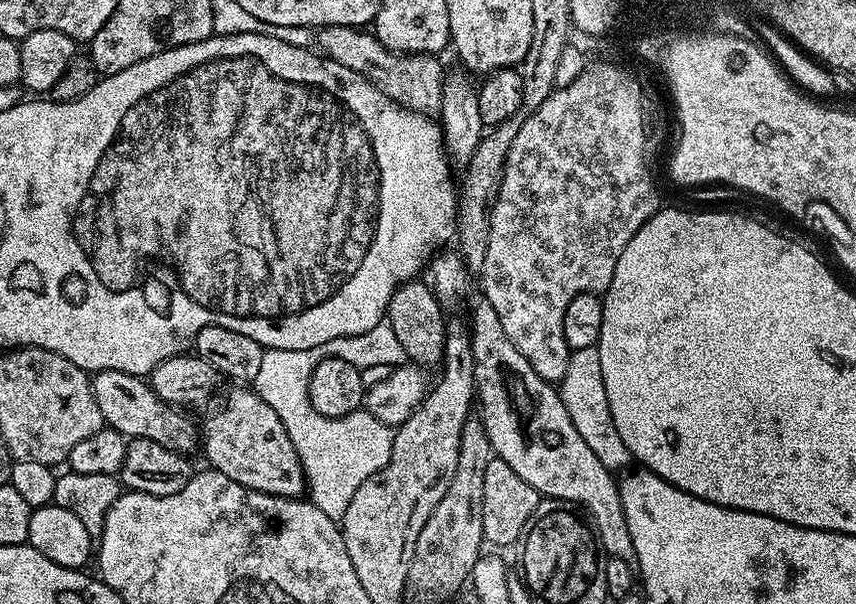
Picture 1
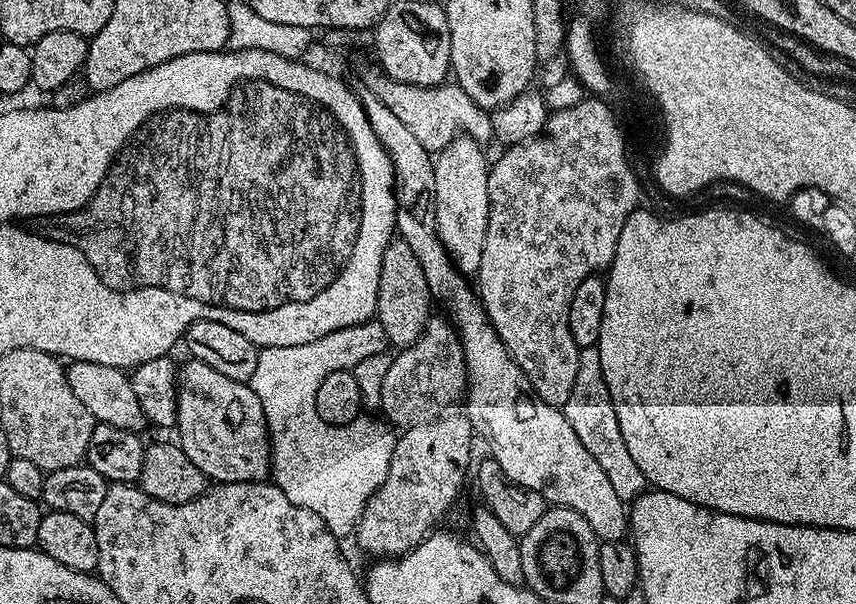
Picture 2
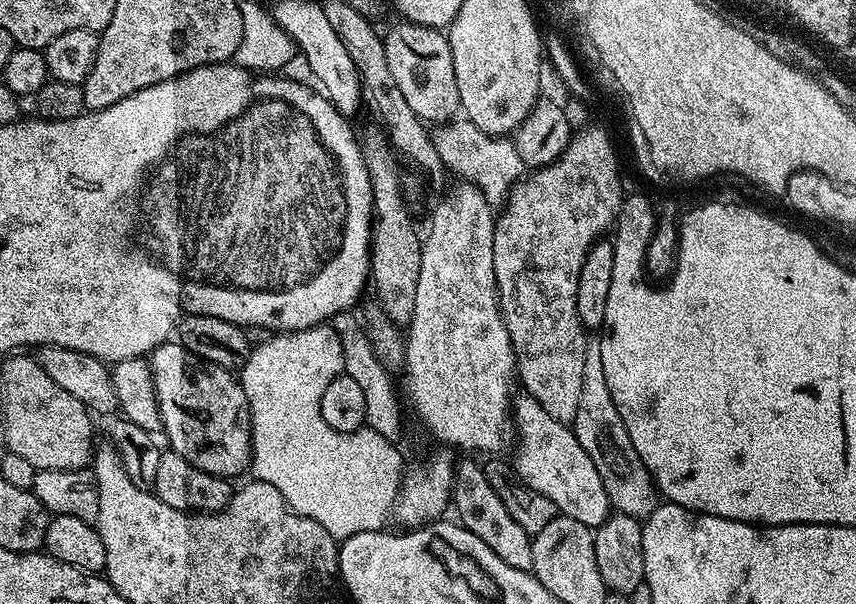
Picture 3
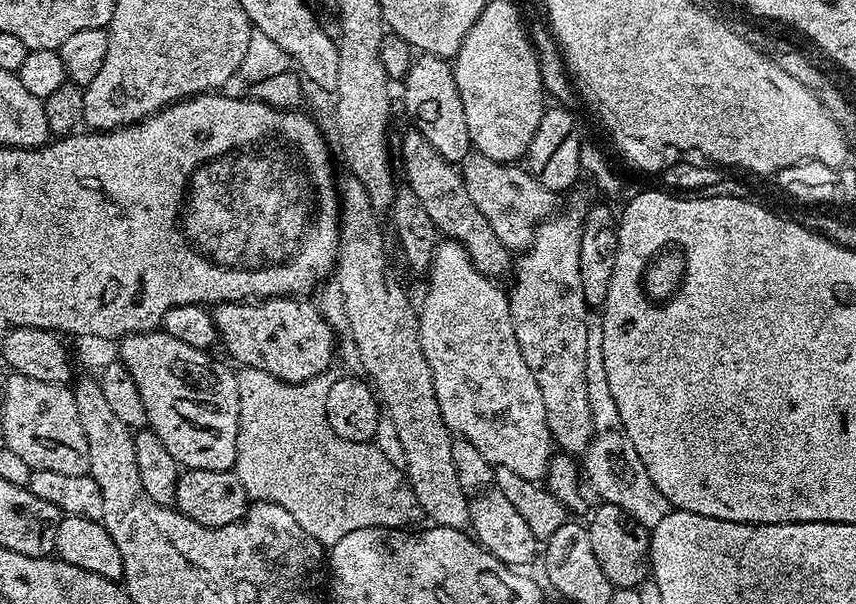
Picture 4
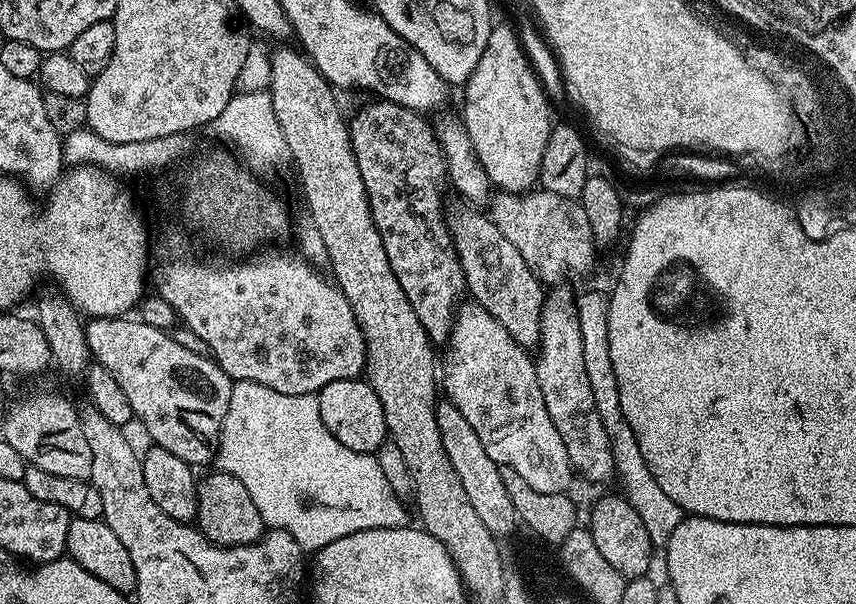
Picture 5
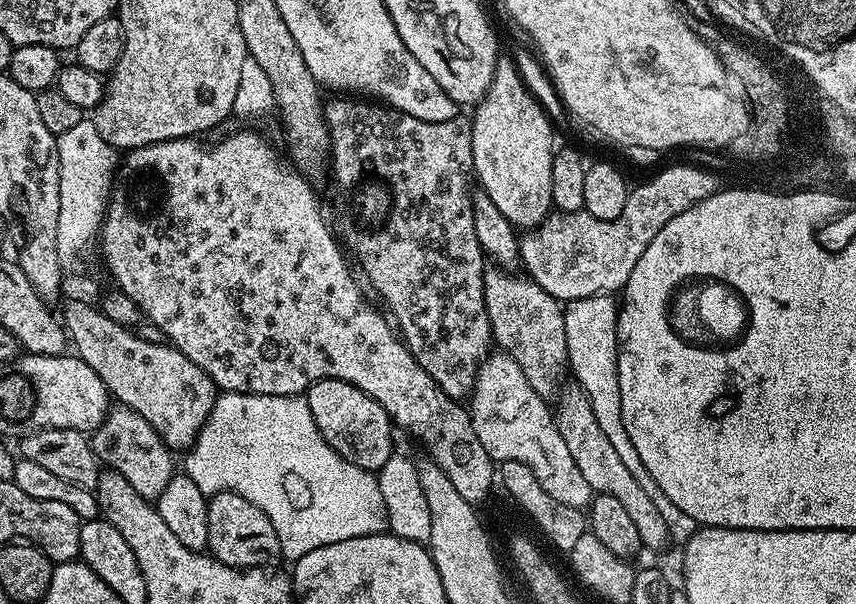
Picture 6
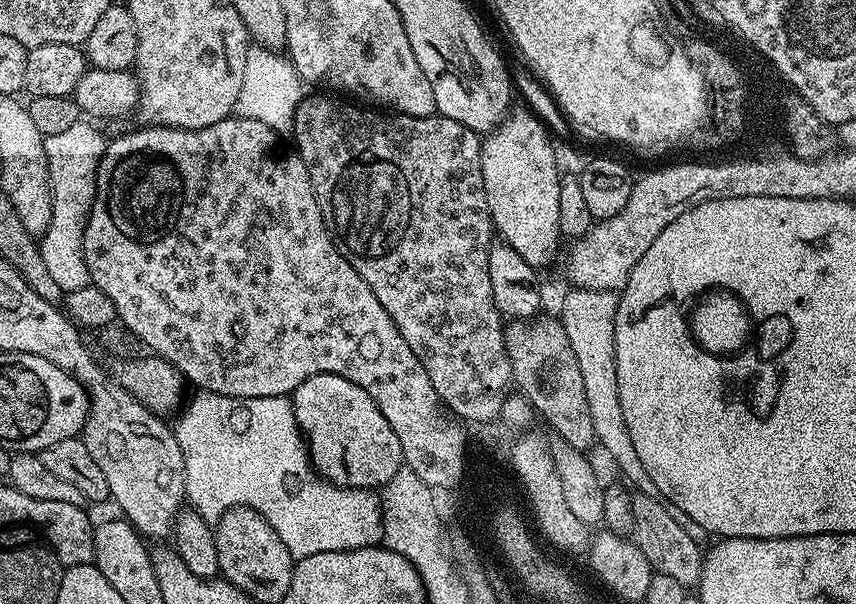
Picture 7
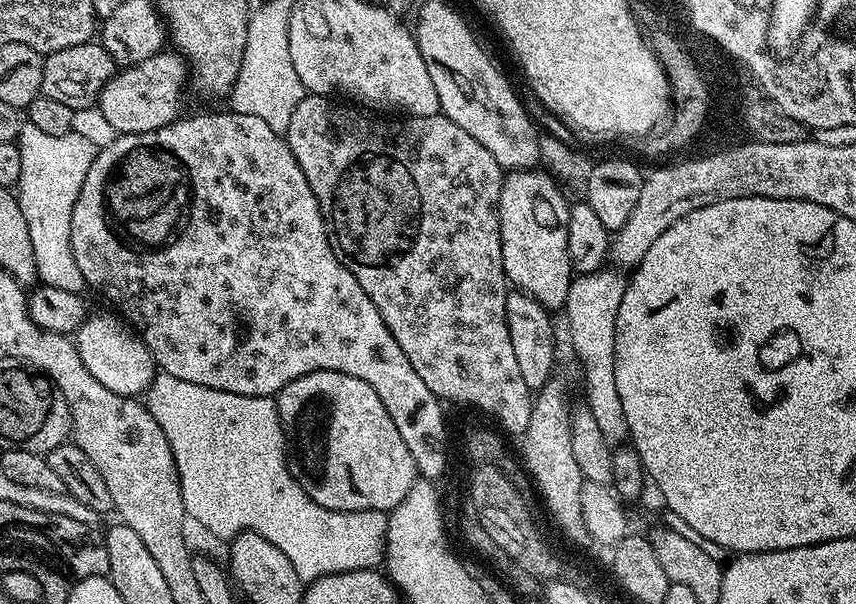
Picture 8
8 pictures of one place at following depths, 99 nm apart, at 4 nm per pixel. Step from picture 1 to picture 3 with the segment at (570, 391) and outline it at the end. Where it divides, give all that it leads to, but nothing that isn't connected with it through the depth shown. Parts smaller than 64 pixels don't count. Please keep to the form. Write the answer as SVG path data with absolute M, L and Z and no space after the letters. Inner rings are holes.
M596 338L589 339L586 346L586 362L582 362L582 394L578 398L578 414L570 427L578 442L582 442L582 450L594 458L594 466L598 474L602 474L602 486L606 486L613 509L641 522L647 520L656 509L658 489L642 458L638 458L638 450L634 450L630 434L626 434L626 426L618 414L618 406L614 406L614 398L610 398L610 386L606 386L606 374L602 371L602 350Z

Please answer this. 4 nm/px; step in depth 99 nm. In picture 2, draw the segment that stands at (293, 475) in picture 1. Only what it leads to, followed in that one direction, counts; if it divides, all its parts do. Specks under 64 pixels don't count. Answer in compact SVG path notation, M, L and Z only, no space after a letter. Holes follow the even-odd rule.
M191 358L185 361L178 368L175 431L180 432L178 443L186 458L190 458L190 462L194 462L194 466L216 484L267 481L272 470L272 437L268 435L268 423L262 402L258 402L258 394L254 394L245 381L226 378L226 374L218 374L214 366L206 366L206 362Z

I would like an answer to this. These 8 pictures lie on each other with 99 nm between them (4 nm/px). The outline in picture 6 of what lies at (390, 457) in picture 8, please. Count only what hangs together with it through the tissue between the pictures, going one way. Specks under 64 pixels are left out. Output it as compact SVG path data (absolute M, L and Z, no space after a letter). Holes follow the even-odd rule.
M319 380L309 386L306 399L310 406L310 414L314 414L314 422L322 434L322 438L326 438L328 445L345 462L354 462L354 466L362 466L368 472L374 473L379 472L382 466L386 466L386 458L390 458L394 454L394 448L392 448L394 425L392 417L386 414L386 410L382 405L374 402L374 398L370 398L362 390L358 390L358 386L354 386L350 382Z

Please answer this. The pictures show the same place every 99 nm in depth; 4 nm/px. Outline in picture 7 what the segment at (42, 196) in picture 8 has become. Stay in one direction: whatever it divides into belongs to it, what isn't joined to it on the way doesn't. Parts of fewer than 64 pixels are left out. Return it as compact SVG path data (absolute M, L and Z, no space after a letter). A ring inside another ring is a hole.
M91 121L74 123L64 133L45 137L48 180L51 182L51 222L42 234L39 248L53 281L64 294L91 283L84 260L84 230L96 193L97 166L107 148L107 139Z

